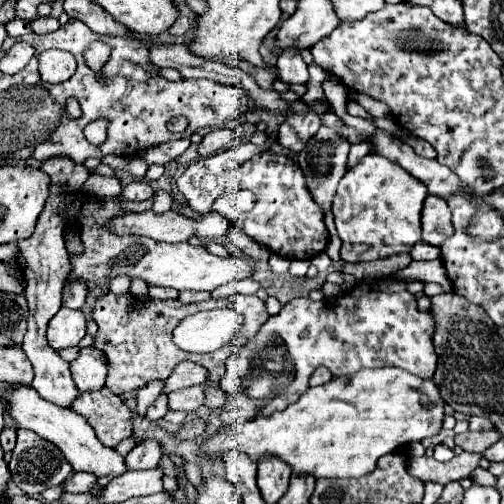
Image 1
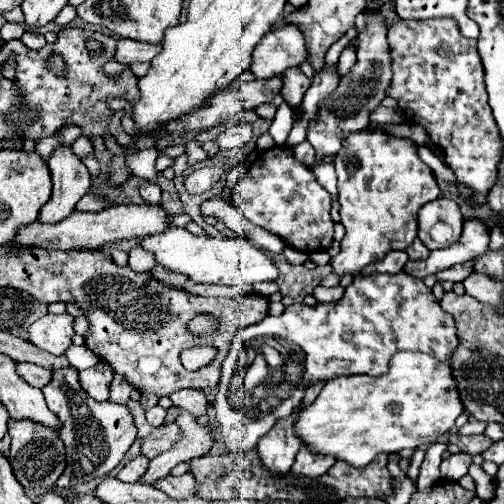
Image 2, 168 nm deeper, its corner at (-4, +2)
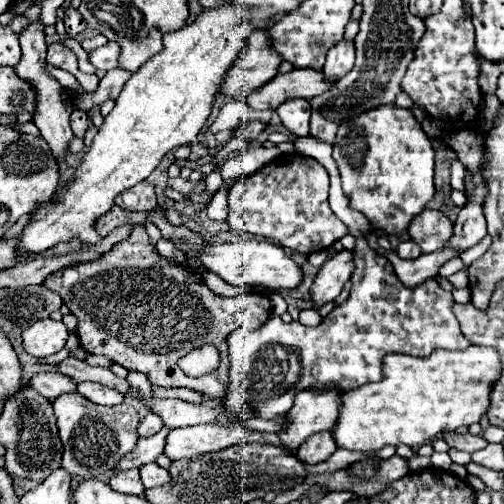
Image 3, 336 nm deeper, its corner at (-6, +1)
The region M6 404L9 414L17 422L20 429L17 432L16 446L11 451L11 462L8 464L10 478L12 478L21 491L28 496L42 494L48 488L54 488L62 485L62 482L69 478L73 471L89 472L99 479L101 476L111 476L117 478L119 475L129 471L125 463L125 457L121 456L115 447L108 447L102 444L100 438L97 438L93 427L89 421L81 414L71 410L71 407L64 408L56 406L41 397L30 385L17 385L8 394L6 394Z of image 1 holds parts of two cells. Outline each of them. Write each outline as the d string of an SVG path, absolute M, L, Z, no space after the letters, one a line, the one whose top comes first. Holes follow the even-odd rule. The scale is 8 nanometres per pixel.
M17 385L6 394L6 404L9 414L17 422L20 429L32 430L38 436L53 443L61 449L66 462L77 472L89 472L99 479L101 476L117 478L119 475L129 471L125 463L125 457L121 456L115 447L108 447L102 444L97 438L89 421L81 414L71 410L71 407L64 408L56 406L41 397L30 385Z
M18 429L16 446L11 451L11 462L8 464L10 478L12 478L21 491L28 496L42 494L48 488L62 485L62 482L73 473L73 468L66 462L61 449L48 440L44 440L32 430Z

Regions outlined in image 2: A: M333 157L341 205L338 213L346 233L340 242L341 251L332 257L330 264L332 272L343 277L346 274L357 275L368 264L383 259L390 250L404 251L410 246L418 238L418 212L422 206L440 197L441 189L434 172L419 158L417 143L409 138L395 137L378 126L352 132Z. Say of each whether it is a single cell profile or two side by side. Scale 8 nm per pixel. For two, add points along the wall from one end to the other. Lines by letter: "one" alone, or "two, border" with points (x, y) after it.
A: one

